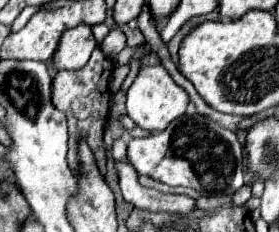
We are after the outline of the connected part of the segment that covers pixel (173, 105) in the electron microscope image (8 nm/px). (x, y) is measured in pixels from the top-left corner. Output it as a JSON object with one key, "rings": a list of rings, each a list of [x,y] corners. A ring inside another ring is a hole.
{"rings":[[[163,65],[143,67],[127,91],[127,115],[135,121],[137,127],[151,131],[151,133],[165,131],[165,127],[173,119],[177,119],[185,113],[187,105],[189,105],[189,95],[185,93],[183,87],[179,87],[173,81],[173,77],[167,73],[167,69]]]}

